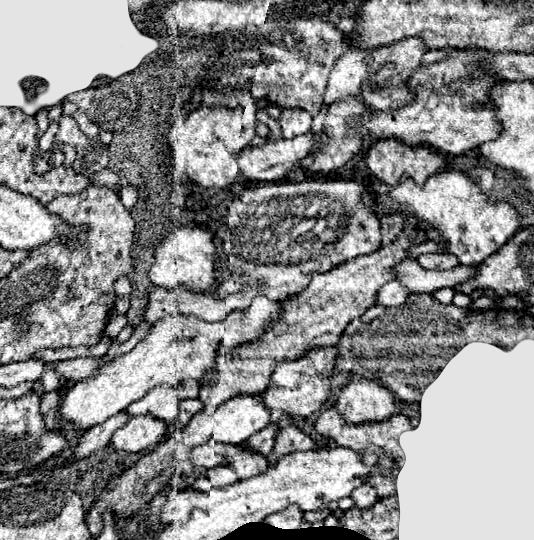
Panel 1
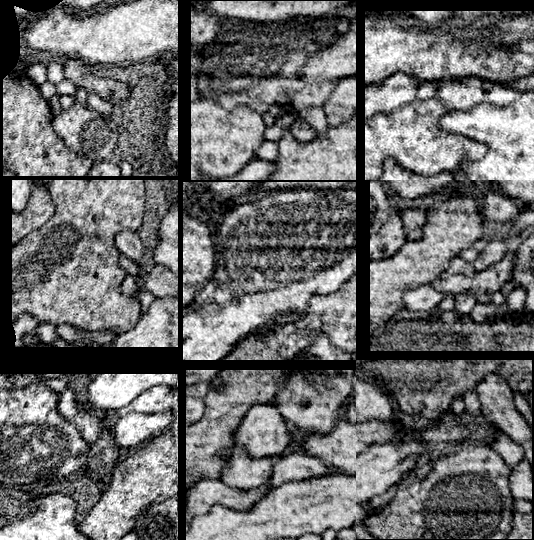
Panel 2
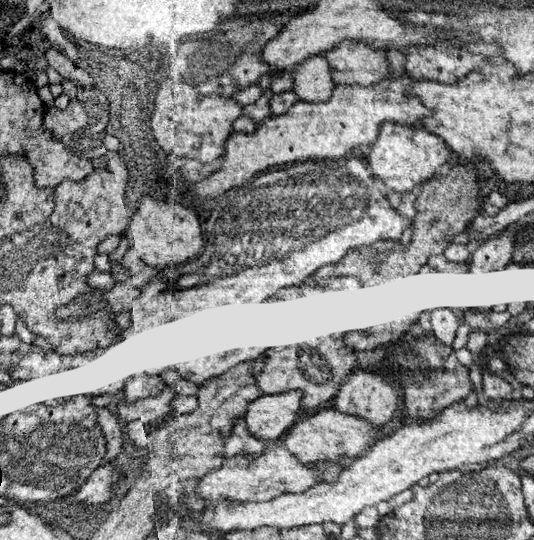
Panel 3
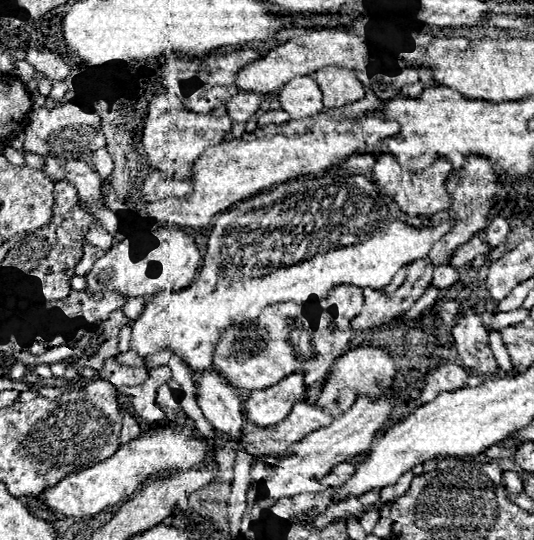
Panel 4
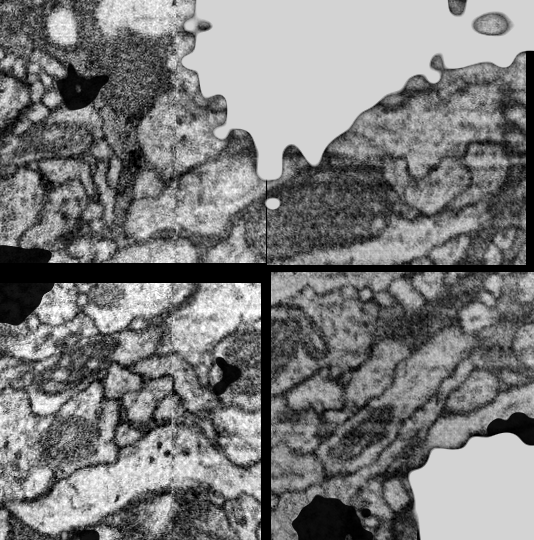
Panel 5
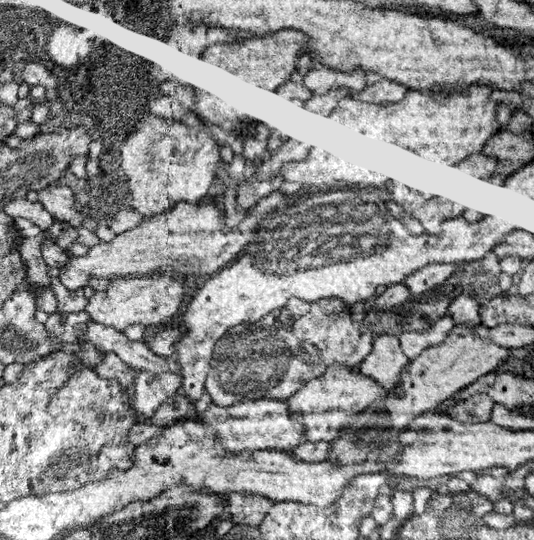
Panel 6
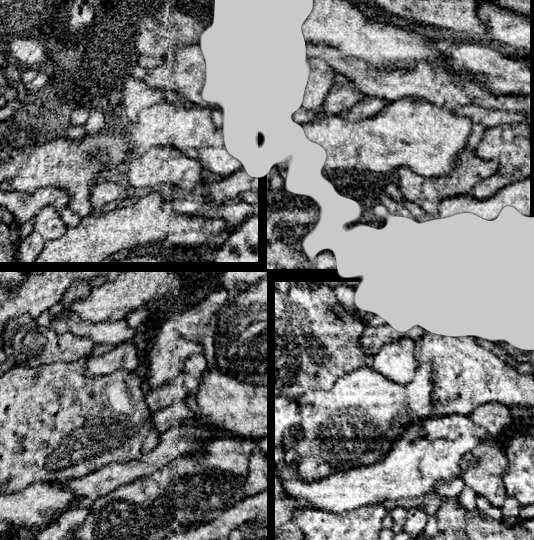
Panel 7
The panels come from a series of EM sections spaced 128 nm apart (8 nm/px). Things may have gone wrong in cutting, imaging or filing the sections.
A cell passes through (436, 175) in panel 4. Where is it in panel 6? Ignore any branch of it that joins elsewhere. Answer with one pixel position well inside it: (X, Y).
(430, 213)

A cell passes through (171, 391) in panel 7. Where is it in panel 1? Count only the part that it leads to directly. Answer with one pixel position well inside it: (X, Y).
(188, 409)

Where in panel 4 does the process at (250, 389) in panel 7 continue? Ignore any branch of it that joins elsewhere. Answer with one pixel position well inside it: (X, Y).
(276, 441)

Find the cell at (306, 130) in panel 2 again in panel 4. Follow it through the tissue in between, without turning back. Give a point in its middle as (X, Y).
(273, 117)

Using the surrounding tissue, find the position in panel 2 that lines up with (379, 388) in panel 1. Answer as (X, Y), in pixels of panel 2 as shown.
(375, 399)

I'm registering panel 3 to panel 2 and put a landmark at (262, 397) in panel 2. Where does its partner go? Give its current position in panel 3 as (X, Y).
(257, 394)

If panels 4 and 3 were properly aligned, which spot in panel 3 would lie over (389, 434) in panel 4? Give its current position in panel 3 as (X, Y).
(399, 443)

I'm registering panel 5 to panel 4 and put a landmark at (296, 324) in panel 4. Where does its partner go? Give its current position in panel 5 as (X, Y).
(308, 330)

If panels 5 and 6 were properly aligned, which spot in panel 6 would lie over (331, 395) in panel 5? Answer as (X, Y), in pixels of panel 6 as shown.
(323, 402)

